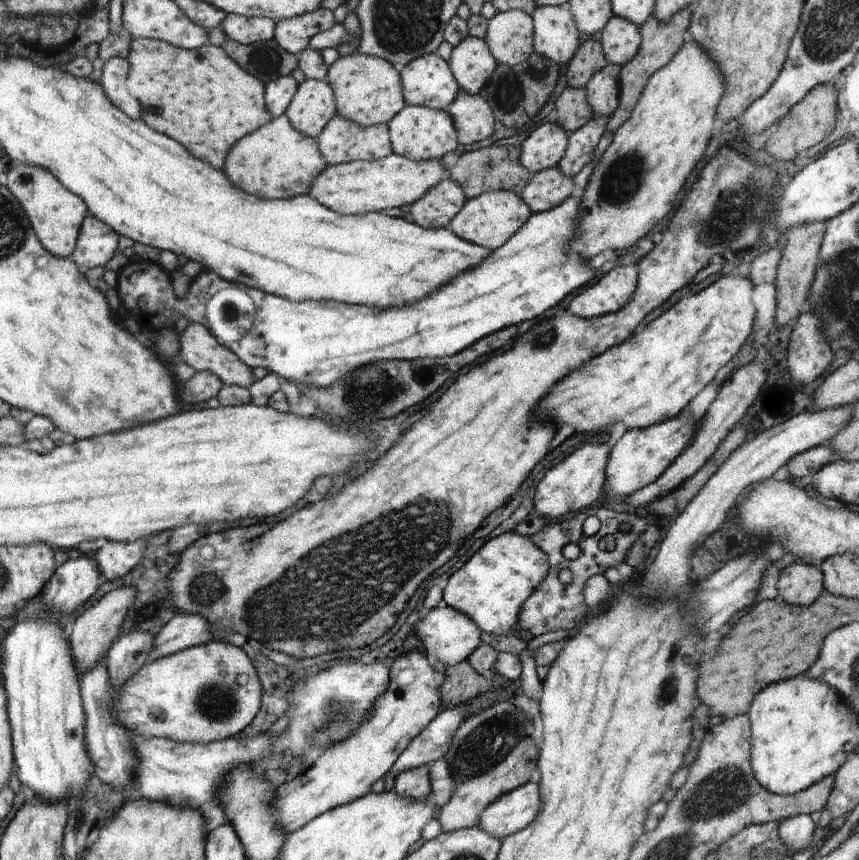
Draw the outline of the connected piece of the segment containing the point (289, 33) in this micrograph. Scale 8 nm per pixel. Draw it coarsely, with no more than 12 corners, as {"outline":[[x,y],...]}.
{"outline":[[319,7],[275,24],[274,40],[298,56],[330,30],[333,12]]}

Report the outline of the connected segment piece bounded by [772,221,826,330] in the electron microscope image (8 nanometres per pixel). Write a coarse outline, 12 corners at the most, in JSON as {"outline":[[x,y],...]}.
{"outline":[[826,223],[788,230],[778,264],[774,328],[810,310]]}

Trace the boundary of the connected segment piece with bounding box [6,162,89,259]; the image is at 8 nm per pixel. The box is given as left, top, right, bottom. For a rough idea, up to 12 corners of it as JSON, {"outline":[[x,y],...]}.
{"outline":[[15,162],[8,188],[42,247],[70,259],[86,202],[47,169]]}

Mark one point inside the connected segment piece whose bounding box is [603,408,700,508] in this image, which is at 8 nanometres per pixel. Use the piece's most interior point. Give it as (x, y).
(640, 457)

